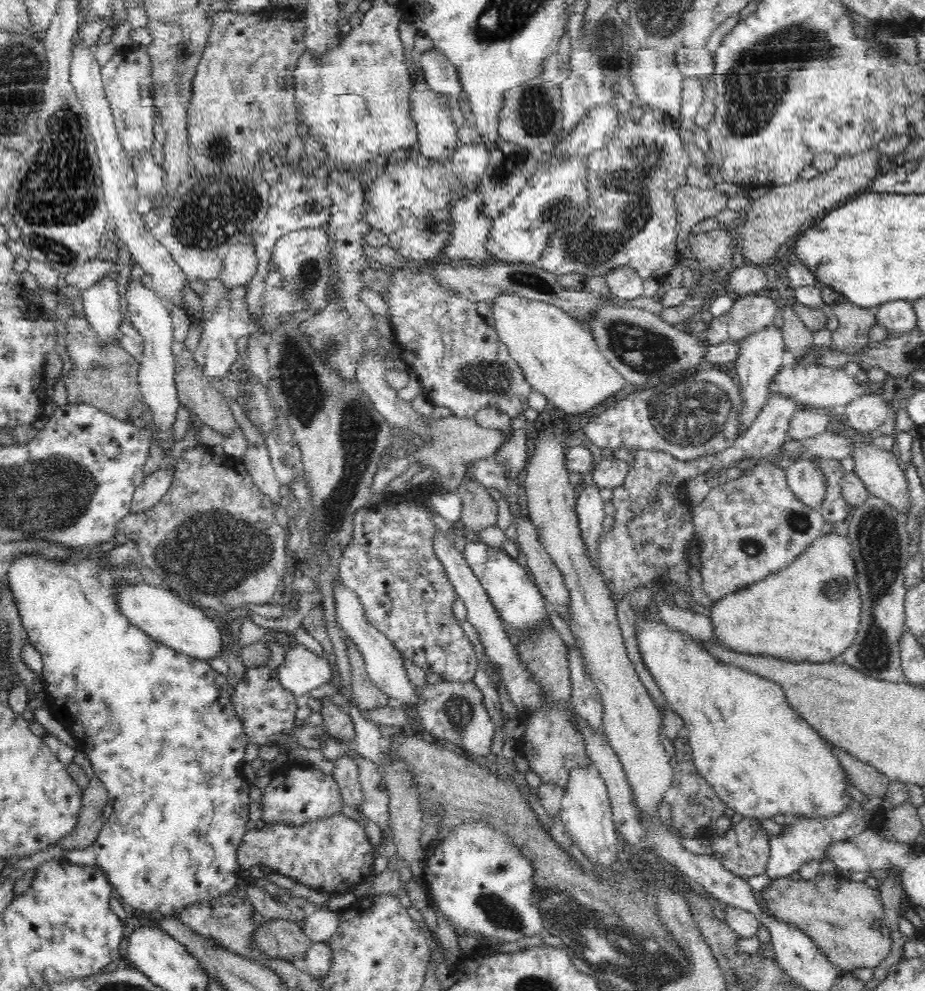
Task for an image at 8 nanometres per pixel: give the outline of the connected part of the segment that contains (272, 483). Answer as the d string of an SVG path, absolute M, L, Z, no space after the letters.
M249 445L242 459L244 466L252 475L254 485L270 499L274 508L280 507L281 485L275 475L275 468L267 447Z

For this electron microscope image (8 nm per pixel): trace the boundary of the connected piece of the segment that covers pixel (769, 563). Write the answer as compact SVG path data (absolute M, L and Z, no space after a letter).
M774 462L746 469L740 477L717 485L691 511L695 541L700 542L701 588L714 602L790 566L822 536L826 522L821 511L800 502L788 486L786 470Z

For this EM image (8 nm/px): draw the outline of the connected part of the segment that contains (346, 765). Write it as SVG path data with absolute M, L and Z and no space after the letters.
M344 755L334 761L334 777L339 784L344 804L361 811L365 796L359 779L359 767L353 758Z

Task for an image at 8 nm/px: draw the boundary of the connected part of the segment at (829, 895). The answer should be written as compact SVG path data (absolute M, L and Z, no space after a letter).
M818 873L816 878L810 880L782 877L771 881L771 885L761 892L761 895L770 915L801 928L827 956L828 961L842 972L859 968L876 969L887 958L892 948L891 930L884 923L885 908L880 891L878 888L868 887L862 881L850 881L848 878L824 873Z

